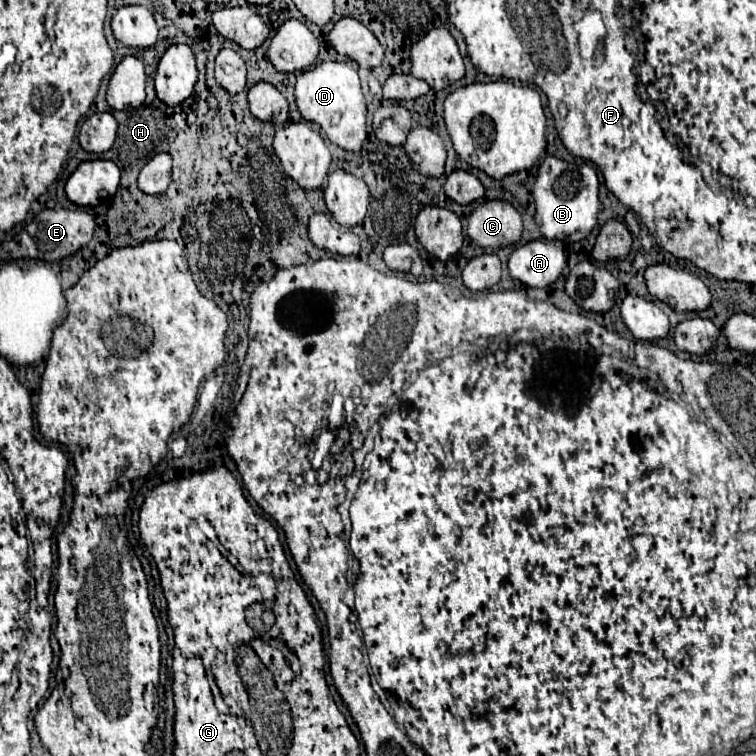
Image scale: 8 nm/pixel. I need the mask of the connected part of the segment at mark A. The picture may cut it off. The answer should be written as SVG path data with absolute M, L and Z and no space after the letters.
M529 241L515 247L509 257L509 273L513 279L529 287L547 287L563 271L563 249L549 241Z

